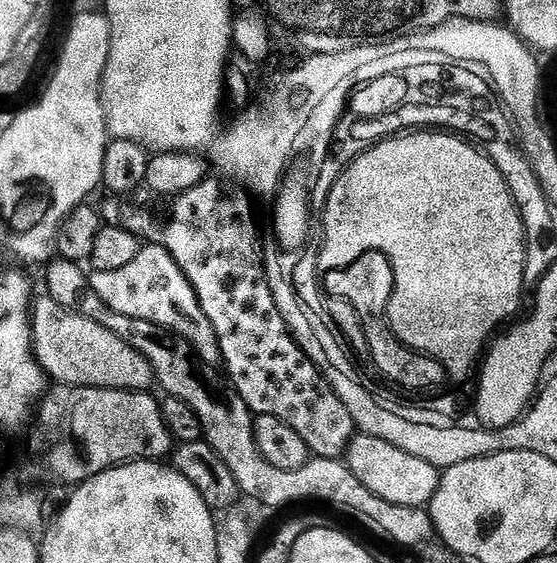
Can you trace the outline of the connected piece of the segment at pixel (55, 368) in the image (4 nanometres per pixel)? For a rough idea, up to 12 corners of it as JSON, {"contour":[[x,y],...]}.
{"contour":[[38,296],[37,363],[56,384],[146,392],[150,363]]}

